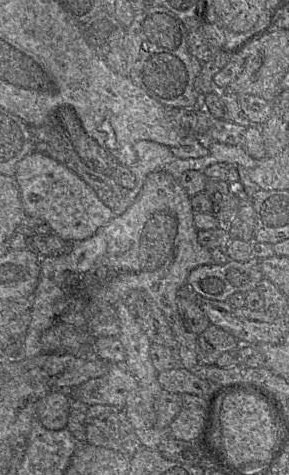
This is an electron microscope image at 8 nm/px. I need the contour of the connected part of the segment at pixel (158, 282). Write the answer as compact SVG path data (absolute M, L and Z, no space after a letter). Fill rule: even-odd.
M153 172L146 177L135 201L122 214L115 215L91 237L70 243L65 253L41 257L38 283L30 299L31 319L17 358L26 360L42 354L41 337L54 324L66 323L79 328L88 328L89 319L101 307L125 300L133 290L141 290L163 312L178 341L177 355L180 366L192 372L198 364L198 335L188 329L181 317L177 292L187 284L187 277L195 267L212 263L211 252L198 243L198 230L194 225L193 215L190 197L180 183L166 172Z

